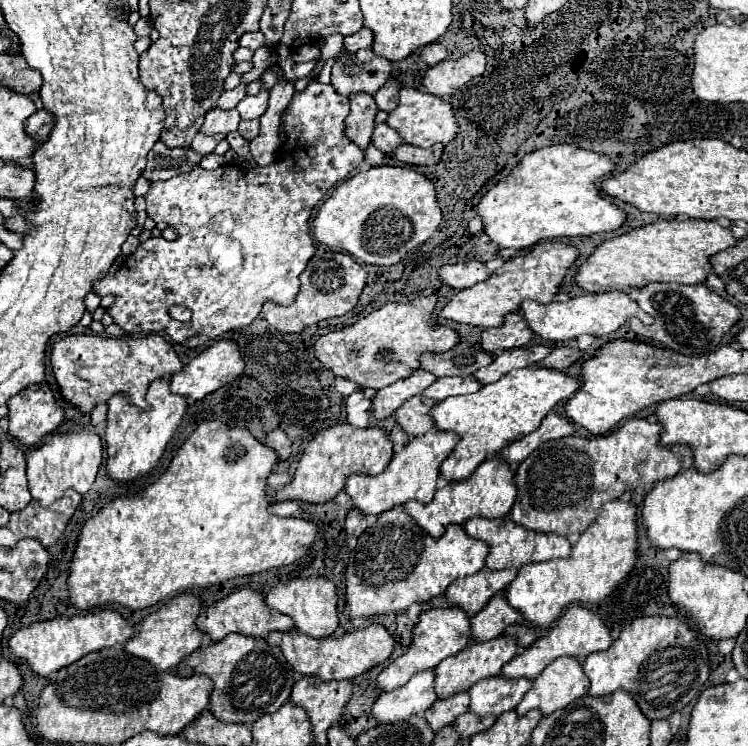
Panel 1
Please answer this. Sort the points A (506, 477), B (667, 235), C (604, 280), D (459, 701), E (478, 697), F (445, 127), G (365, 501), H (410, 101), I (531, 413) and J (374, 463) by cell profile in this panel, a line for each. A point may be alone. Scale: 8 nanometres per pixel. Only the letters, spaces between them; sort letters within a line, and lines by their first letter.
A
B C
D
E
F H
G
I
J

